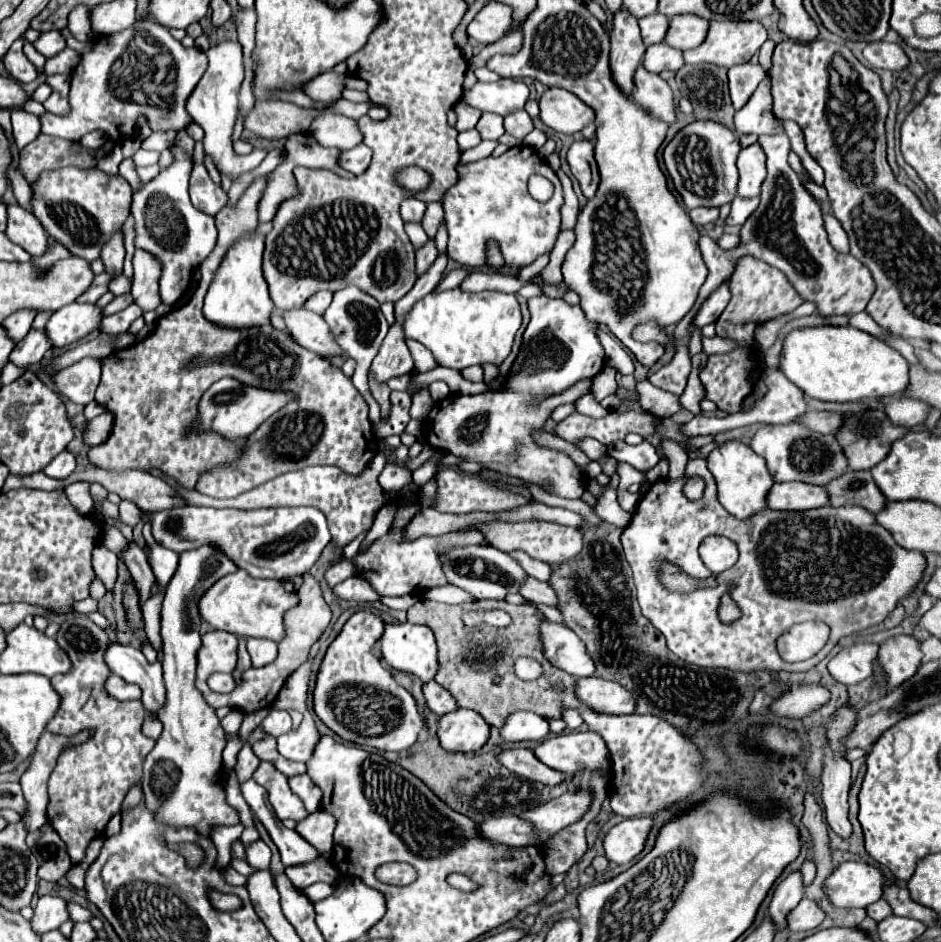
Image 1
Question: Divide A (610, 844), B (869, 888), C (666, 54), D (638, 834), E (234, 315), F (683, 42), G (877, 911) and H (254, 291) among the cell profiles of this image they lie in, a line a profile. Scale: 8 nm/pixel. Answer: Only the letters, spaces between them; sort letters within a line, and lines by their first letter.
A D
B
C
E H
F
G

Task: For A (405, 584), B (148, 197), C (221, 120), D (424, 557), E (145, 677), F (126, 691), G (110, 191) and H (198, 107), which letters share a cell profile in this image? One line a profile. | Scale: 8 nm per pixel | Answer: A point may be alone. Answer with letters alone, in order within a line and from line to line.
A D
B
C H
E
F
G

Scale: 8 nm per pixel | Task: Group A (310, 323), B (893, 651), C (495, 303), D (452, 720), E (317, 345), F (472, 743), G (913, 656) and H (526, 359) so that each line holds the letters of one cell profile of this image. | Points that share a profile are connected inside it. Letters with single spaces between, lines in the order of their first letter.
A E
B G
C
D F
H

